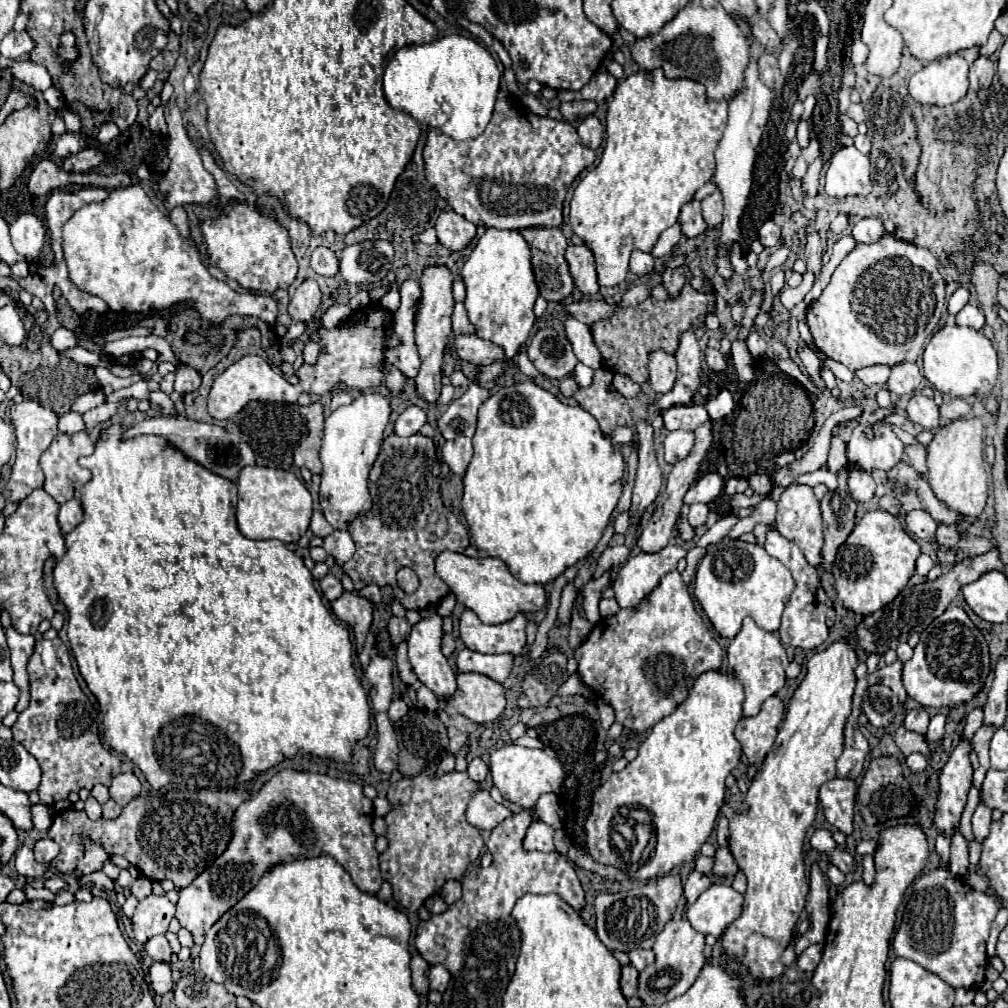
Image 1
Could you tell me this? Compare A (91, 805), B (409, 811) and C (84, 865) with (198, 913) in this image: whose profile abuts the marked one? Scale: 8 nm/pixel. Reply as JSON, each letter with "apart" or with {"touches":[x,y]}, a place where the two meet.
{"A":"apart","B":{"touches":[379,867]},"C":"apart"}

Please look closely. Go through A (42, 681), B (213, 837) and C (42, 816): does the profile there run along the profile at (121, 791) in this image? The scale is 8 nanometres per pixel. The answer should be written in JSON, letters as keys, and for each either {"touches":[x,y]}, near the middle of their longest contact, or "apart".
{"A":{"touches":[113,778]},"B":{"touches":[130,800]},"C":"apart"}

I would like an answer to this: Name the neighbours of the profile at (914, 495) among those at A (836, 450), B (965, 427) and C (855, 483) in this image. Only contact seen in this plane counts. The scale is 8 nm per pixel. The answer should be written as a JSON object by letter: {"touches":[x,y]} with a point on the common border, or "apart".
{"A":"apart","B":{"touches":[942,501]},"C":{"touches":[875,483]}}

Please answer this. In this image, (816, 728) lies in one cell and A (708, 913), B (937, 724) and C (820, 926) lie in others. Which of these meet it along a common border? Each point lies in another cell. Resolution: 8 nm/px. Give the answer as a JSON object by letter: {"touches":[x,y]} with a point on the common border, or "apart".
{"A":{"touches":[737,917]},"B":"apart","C":{"touches":[806,896]}}

